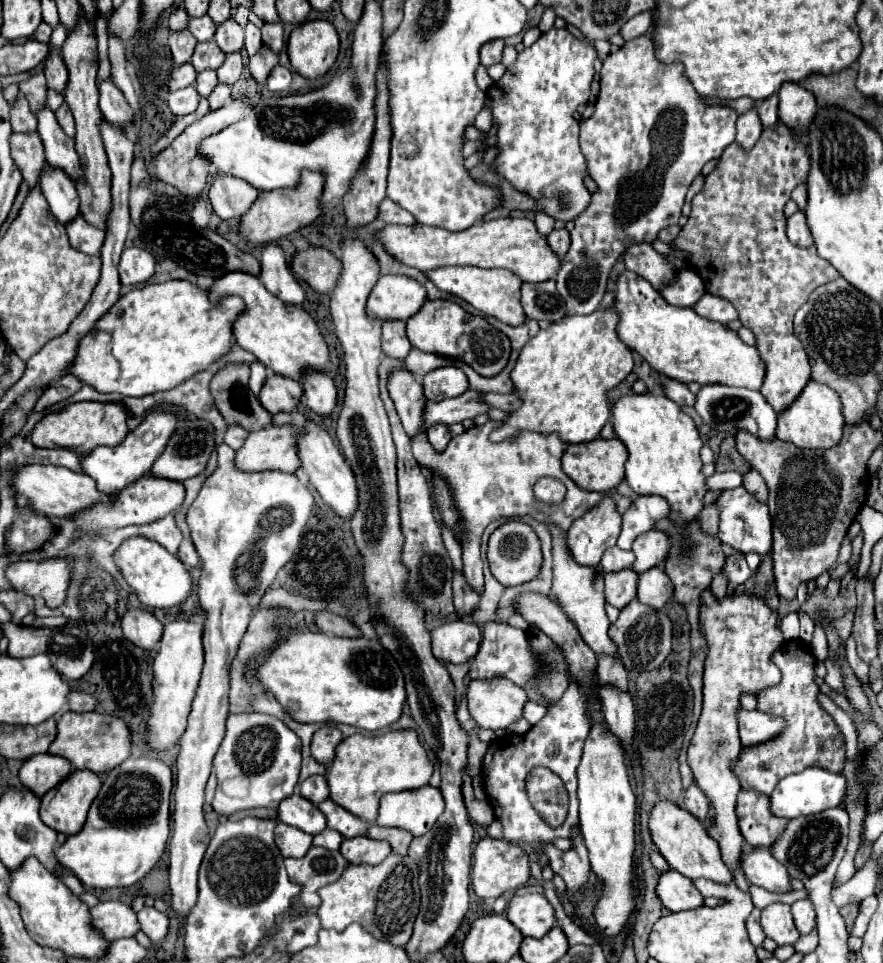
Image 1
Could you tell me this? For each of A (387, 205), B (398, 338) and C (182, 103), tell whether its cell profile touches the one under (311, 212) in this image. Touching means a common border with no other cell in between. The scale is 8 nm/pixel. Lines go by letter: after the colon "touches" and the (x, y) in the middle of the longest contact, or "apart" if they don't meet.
A: apart
B: apart
C: apart

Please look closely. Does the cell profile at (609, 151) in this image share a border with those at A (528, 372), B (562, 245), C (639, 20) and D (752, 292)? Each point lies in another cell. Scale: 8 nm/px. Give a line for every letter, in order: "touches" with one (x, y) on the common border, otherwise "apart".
A: touches (583, 314)
B: touches (569, 246)
C: touches (636, 37)
D: touches (725, 147)

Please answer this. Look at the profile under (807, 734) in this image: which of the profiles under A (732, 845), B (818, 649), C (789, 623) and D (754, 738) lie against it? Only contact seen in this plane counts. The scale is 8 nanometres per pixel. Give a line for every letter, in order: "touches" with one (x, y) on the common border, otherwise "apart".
A: touches (777, 667)
B: touches (812, 653)
C: touches (792, 640)
D: touches (774, 737)

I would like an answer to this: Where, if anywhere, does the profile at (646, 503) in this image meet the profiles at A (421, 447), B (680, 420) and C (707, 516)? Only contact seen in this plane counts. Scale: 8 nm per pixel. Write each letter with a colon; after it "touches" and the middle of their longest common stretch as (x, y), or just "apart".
A: touches (628, 509)
B: touches (661, 497)
C: apart

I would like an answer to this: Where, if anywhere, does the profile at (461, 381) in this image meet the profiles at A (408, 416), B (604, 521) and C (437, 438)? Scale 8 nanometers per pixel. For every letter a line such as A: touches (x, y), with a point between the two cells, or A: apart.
A: touches (423, 390)
B: apart
C: apart

